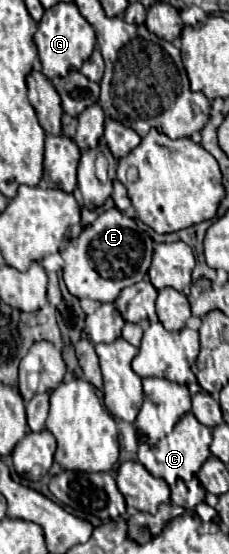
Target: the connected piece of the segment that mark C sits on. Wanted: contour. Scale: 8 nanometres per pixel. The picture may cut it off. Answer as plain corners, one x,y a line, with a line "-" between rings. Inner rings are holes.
191,412
185,414
173,428
173,432
169,436
165,436
163,440
155,442
155,444
139,444
137,448
137,456
139,462
157,478
163,478
171,487
170,500
173,504
186,507
189,502
189,490
187,481
191,480
199,468
205,464
205,460
211,456
209,444
211,444
211,428
203,426

